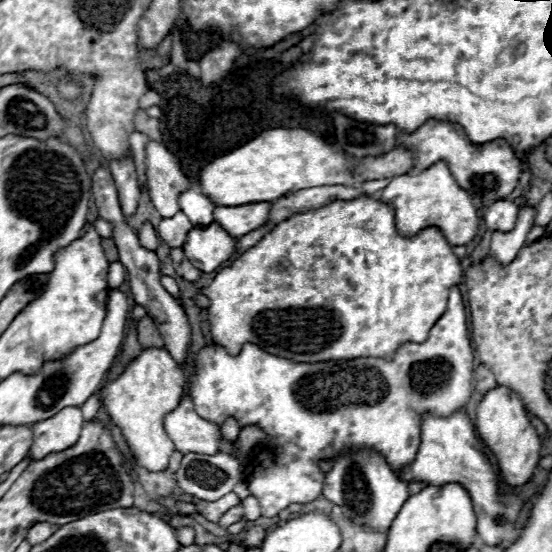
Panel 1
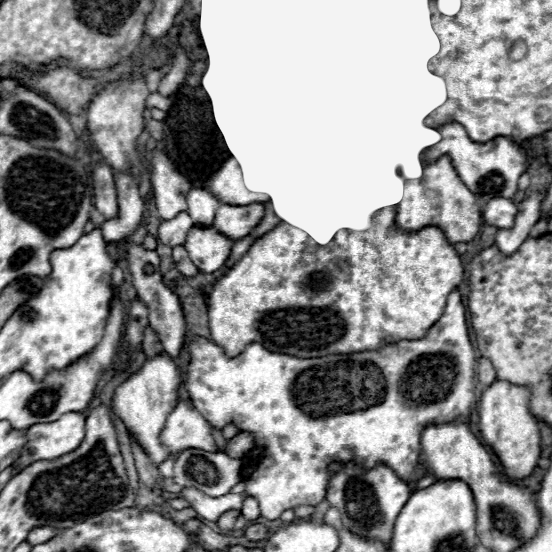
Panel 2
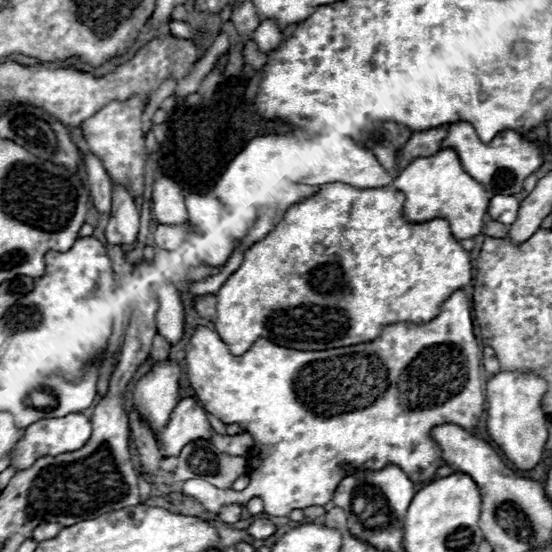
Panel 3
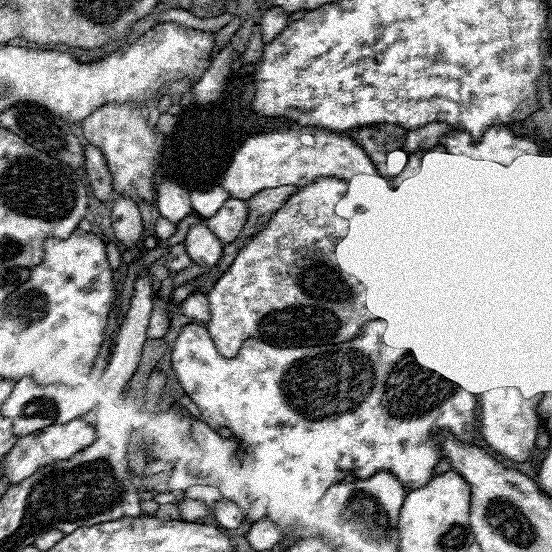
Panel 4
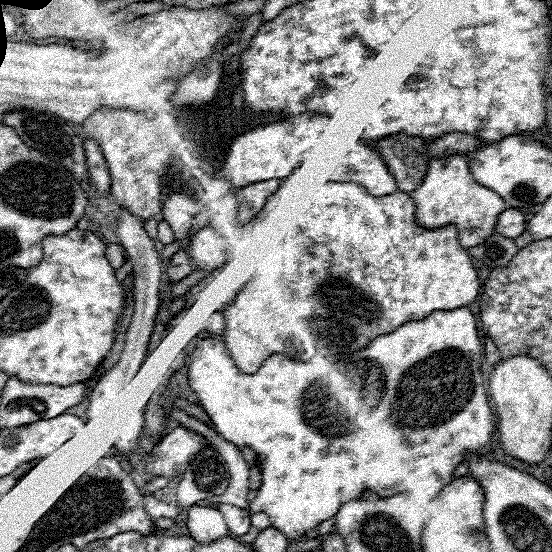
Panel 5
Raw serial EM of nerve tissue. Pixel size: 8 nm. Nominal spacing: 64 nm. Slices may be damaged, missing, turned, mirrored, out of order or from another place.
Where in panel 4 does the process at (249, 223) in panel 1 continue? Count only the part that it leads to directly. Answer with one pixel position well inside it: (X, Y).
(227, 225)

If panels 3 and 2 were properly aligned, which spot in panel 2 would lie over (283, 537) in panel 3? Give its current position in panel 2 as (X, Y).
(278, 541)

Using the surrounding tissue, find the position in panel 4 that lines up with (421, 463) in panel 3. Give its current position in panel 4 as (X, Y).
(411, 464)

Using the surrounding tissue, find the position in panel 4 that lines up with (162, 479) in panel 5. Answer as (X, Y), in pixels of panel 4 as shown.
(153, 467)

